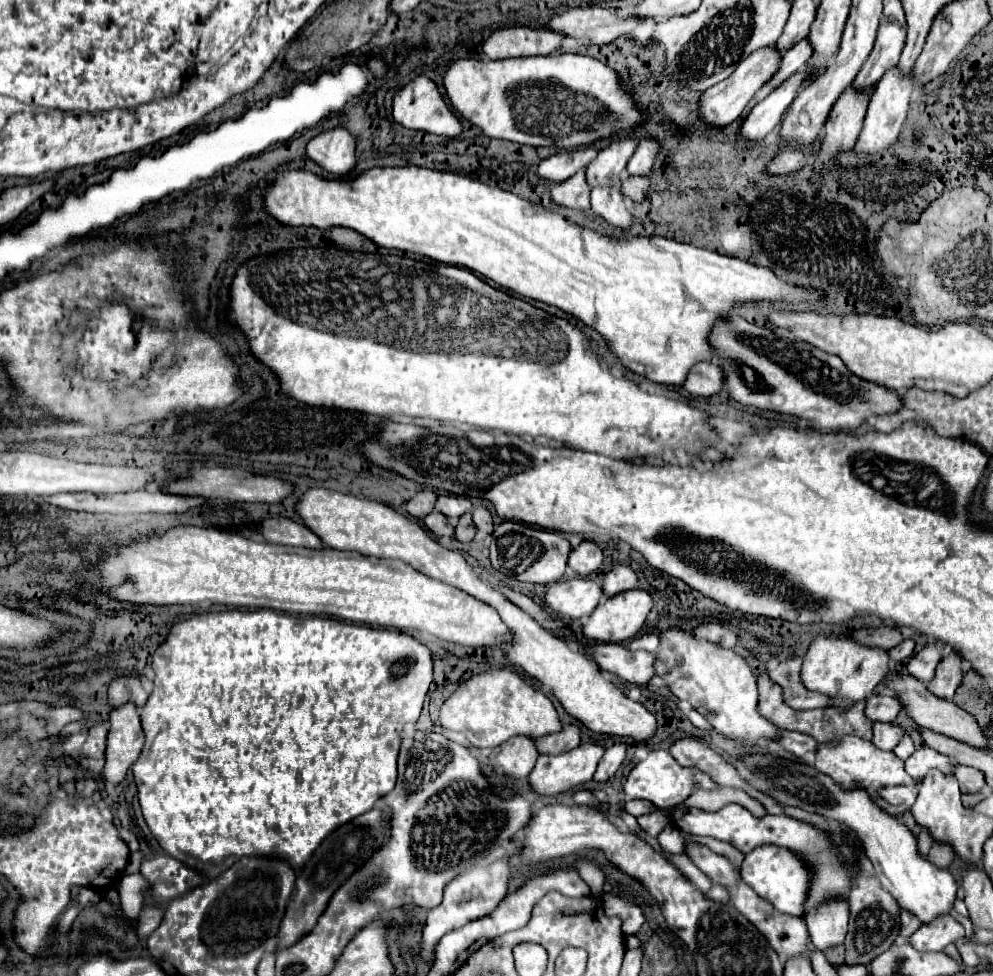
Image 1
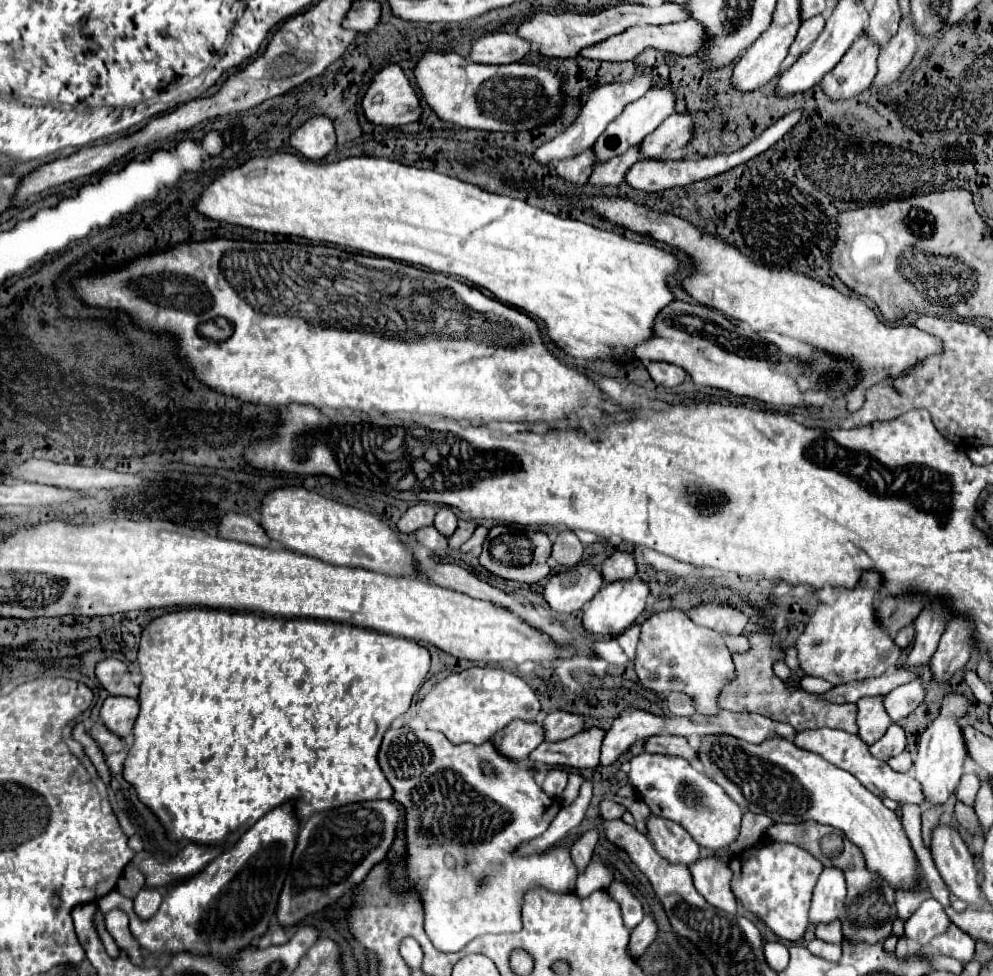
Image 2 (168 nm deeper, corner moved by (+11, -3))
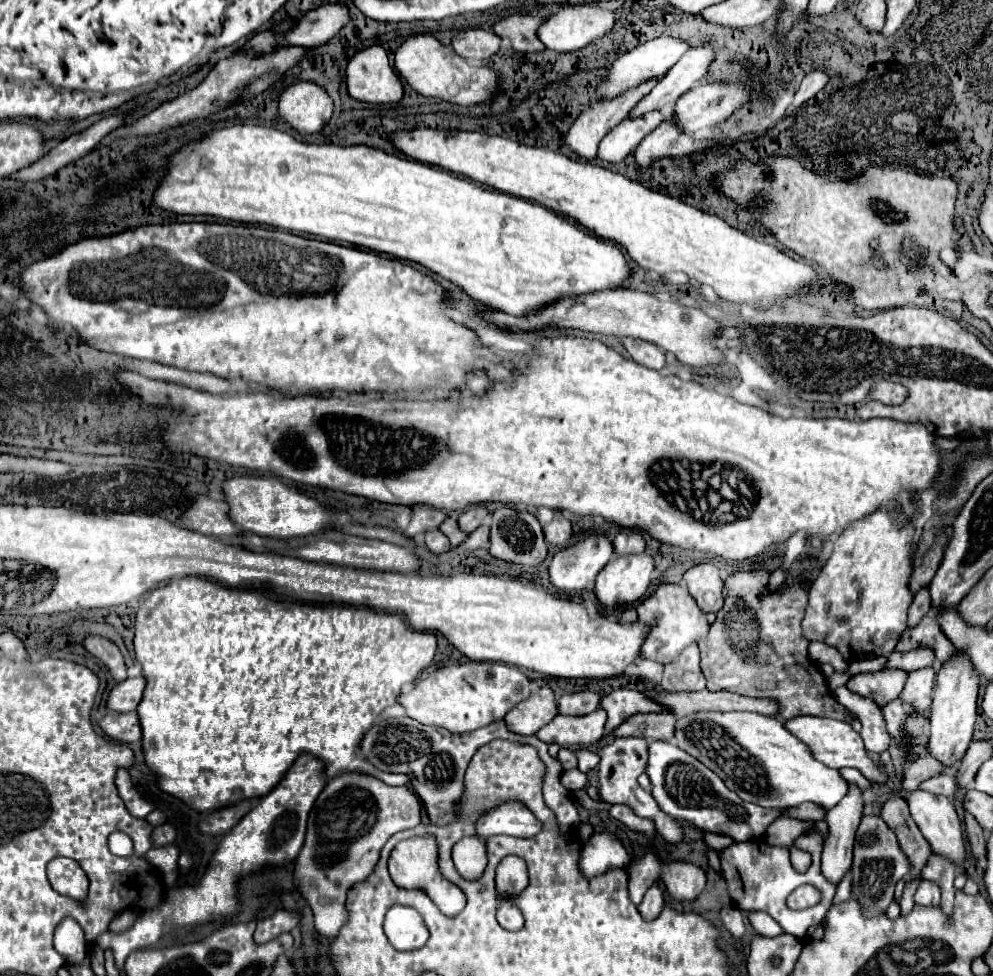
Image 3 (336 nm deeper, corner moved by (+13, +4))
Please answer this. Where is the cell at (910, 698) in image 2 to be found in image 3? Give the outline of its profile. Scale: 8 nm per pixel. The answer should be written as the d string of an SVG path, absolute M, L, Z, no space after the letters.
M921 668L909 674L909 680L901 692L901 700L911 704L917 712L925 712L931 706L931 692L935 688L935 670Z

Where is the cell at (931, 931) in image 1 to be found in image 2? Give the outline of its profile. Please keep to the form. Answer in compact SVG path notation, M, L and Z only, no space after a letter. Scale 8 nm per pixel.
M927 899L905 923L905 937L919 943L929 945L929 941L949 929L951 921L945 915L941 903L935 899Z

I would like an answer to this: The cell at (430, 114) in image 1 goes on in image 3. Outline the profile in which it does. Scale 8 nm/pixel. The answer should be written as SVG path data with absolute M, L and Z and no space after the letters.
M369 46L355 52L345 70L347 92L351 98L367 104L397 104L403 98L403 84L389 66L387 52L381 46Z

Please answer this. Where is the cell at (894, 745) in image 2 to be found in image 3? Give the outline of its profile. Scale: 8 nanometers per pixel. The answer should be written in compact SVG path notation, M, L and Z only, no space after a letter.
M845 686L835 688L833 696L837 702L841 702L841 706L851 710L861 720L863 724L861 736L865 740L865 748L875 754L885 752L889 748L891 738L889 738L889 732L885 728L885 722L877 704L870 697L859 696L851 690L845 690Z

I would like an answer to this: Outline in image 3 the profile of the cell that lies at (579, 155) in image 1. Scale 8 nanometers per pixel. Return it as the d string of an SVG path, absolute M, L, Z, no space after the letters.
M657 36L655 40L649 40L641 46L635 46L633 50L629 50L627 54L623 54L621 58L617 58L613 62L613 68L609 72L609 76L603 80L603 84L599 86L595 98L609 98L609 96L619 96L621 92L625 92L627 88L633 88L649 78L655 78L659 74L665 74L685 52L689 50L689 44L681 38L673 38L673 36Z

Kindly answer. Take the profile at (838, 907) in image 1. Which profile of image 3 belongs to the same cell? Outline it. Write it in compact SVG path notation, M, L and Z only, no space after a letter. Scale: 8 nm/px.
M849 784L849 792L845 798L835 804L827 812L827 826L829 826L829 840L825 840L821 870L823 876L829 878L833 884L841 882L841 876L851 868L853 860L853 842L855 832L863 816L863 792L857 784Z

